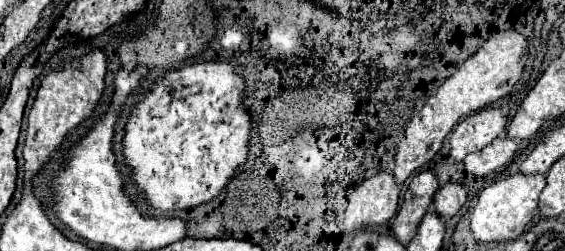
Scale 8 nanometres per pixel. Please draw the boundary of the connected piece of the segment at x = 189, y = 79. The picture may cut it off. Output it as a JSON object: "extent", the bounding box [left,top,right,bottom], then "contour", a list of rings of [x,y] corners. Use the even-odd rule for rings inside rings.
{"extent":[124,62,250,212],"contour":[[[202,62],[168,72],[164,78],[156,80],[150,94],[138,100],[138,106],[126,124],[124,156],[126,164],[134,170],[138,188],[144,190],[154,208],[168,212],[204,204],[212,200],[246,162],[250,116],[242,106],[242,90],[244,80],[234,74],[234,68],[228,62]]]}

